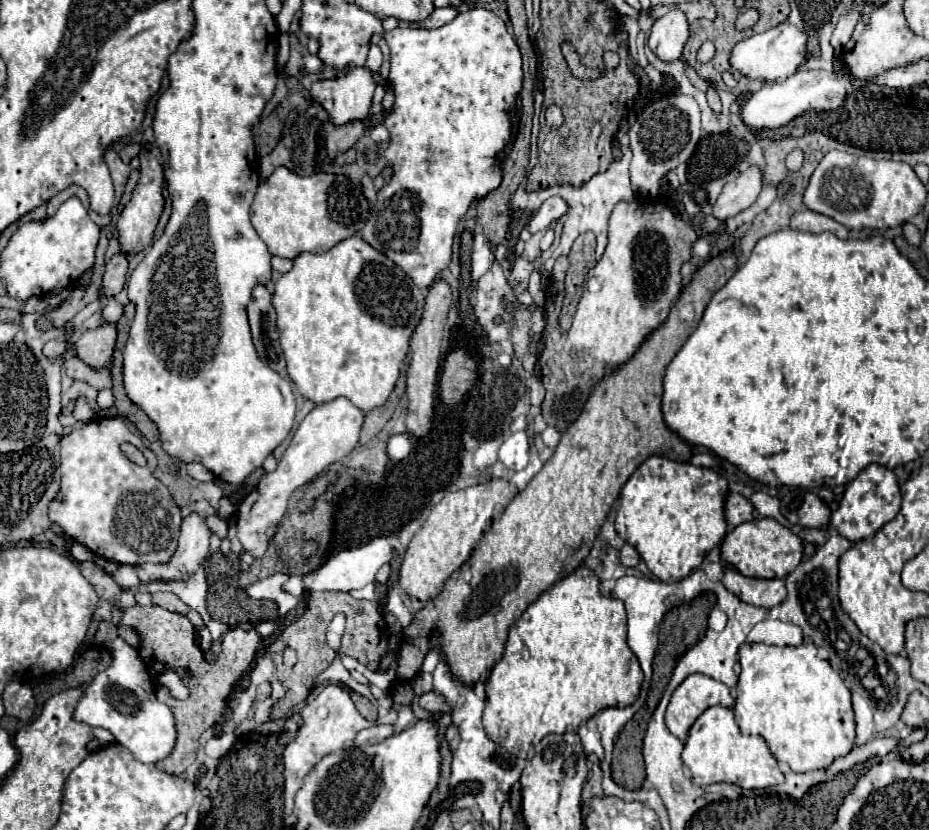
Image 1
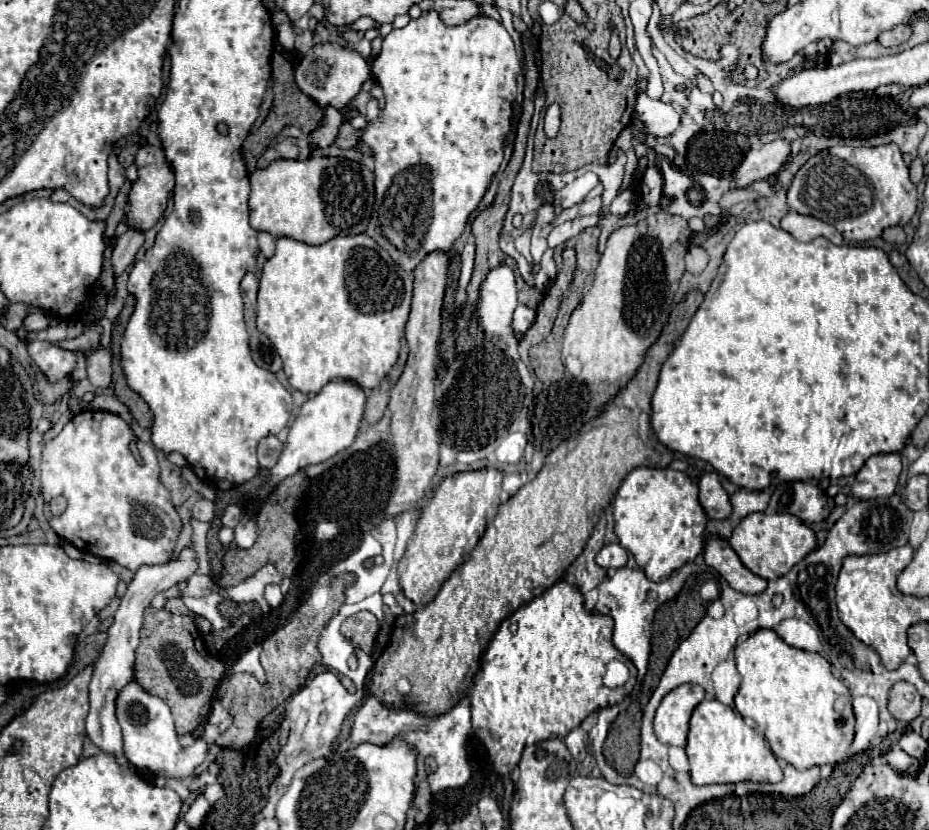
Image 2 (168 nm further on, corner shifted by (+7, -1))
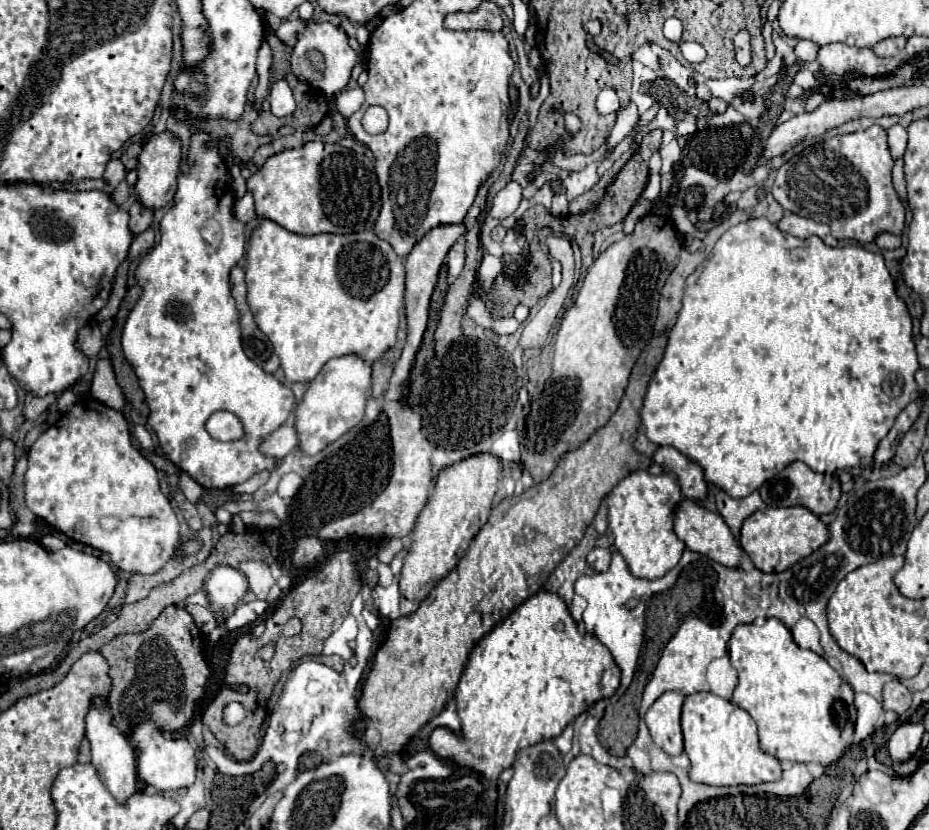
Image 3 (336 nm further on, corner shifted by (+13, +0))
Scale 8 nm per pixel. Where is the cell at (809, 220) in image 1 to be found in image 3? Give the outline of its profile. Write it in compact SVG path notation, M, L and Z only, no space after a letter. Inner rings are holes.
M785 213L783 219L777 223L777 227L779 227L783 233L789 233L789 235L793 235L793 237L811 237L811 235L817 235L817 237L821 237L827 245L831 245L831 247L837 245L837 239L831 237L829 225L815 223L815 221L811 221L811 219L805 219L805 217L799 217L799 215L793 215L793 213Z

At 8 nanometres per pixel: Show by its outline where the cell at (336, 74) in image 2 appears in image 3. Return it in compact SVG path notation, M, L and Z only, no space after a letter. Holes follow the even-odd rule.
M309 21L303 37L297 43L297 51L293 47L293 55L291 55L291 71L293 71L293 75L301 83L309 83L311 87L321 89L327 97L333 97L333 95L341 93L347 87L355 63L357 63L357 55L349 47L345 31L331 25L331 23L327 23L327 21L325 23Z

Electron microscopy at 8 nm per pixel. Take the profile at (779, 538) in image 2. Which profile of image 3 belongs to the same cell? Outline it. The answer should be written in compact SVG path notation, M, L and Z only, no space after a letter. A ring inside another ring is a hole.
M767 507L763 511L755 511L743 521L739 545L753 561L755 569L763 573L781 573L791 565L795 565L799 559L819 549L827 541L827 537L829 537L827 527L811 511L799 507L787 507L787 509Z

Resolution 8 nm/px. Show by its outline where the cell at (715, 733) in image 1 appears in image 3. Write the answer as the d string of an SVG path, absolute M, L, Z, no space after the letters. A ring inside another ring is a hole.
M713 693L689 695L683 703L681 727L685 753L691 759L691 781L705 785L757 785L781 777L779 761L759 749L755 721L747 711L739 709L731 701Z

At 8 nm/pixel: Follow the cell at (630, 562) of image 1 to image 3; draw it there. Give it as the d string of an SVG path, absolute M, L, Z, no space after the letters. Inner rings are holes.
M595 547L589 555L587 555L587 563L589 567L593 567L595 571L607 571L609 569L609 563L611 563L611 551L609 549L601 549L601 547Z

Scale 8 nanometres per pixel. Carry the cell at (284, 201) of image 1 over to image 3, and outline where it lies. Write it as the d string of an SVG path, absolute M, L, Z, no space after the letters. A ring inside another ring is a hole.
M323 141L305 143L299 149L277 153L265 161L265 165L247 179L247 191L253 195L255 213L261 219L271 219L297 235L319 235L319 233L357 233L371 229L377 219L381 193L373 169L373 159L367 155L353 153L341 145Z

